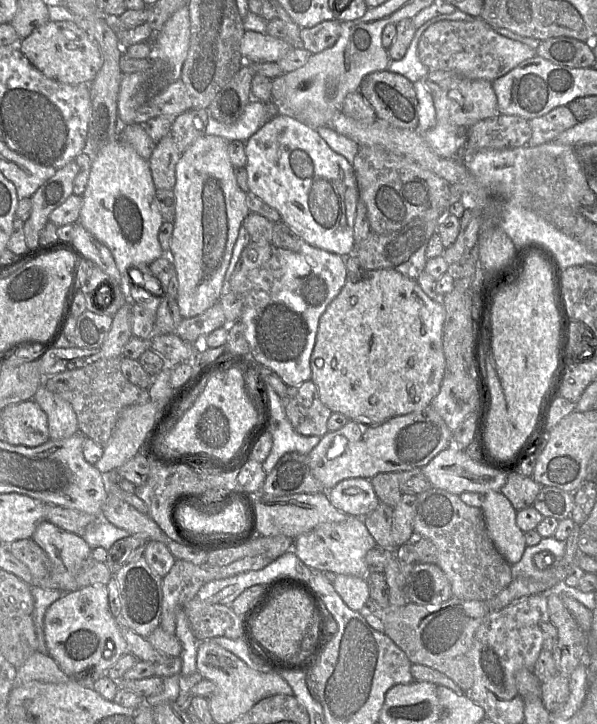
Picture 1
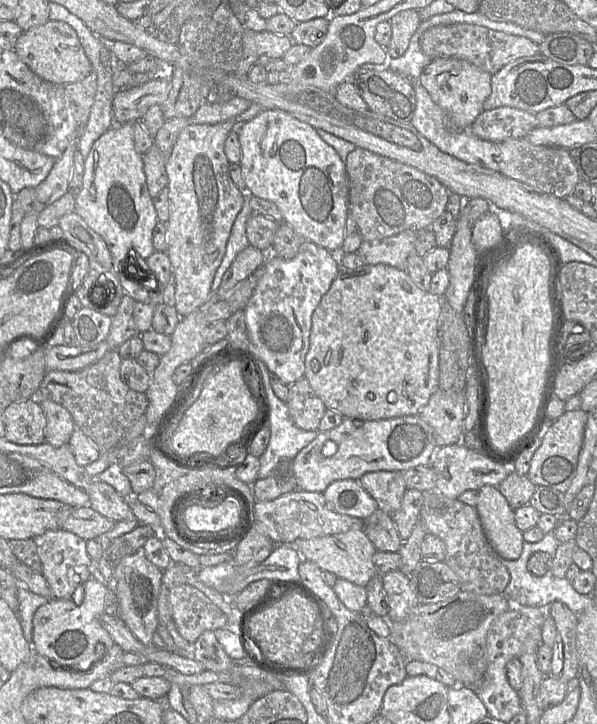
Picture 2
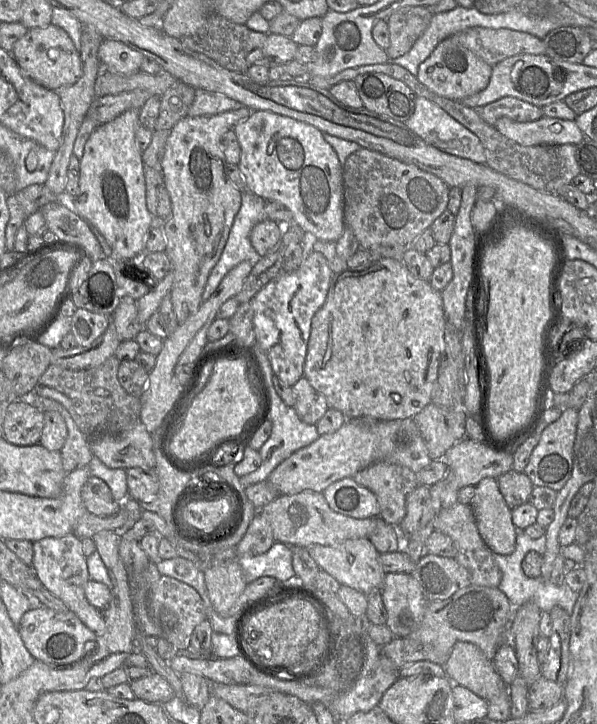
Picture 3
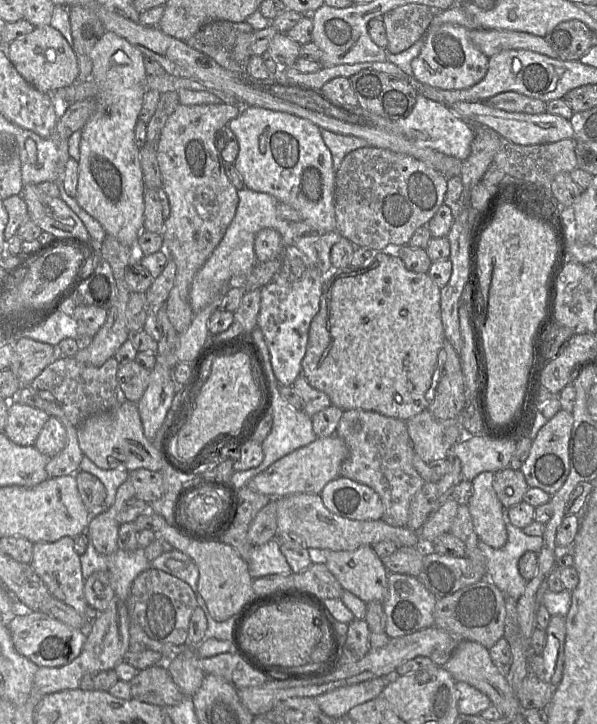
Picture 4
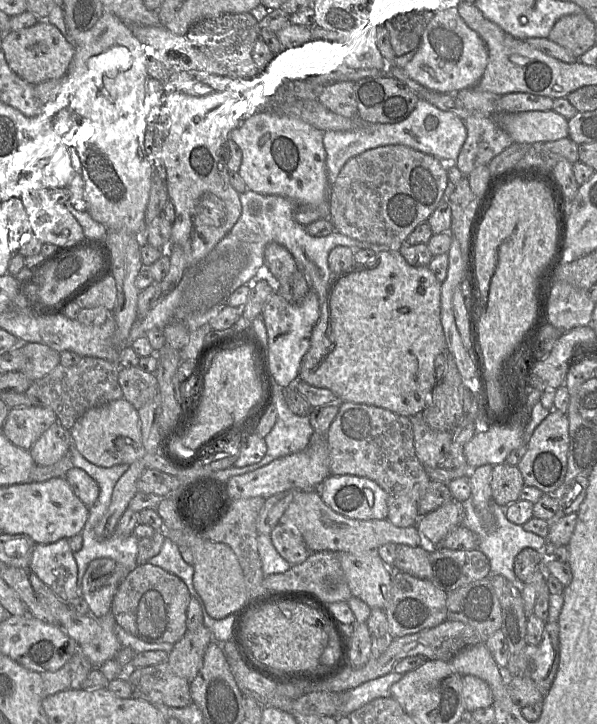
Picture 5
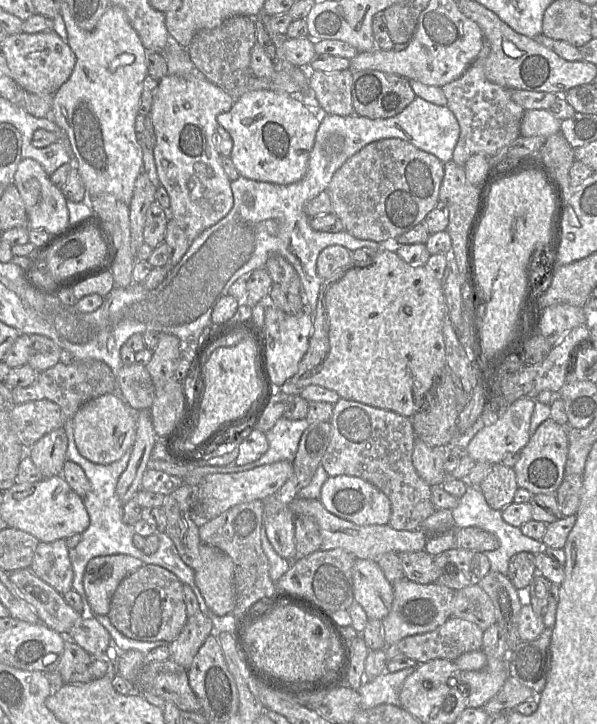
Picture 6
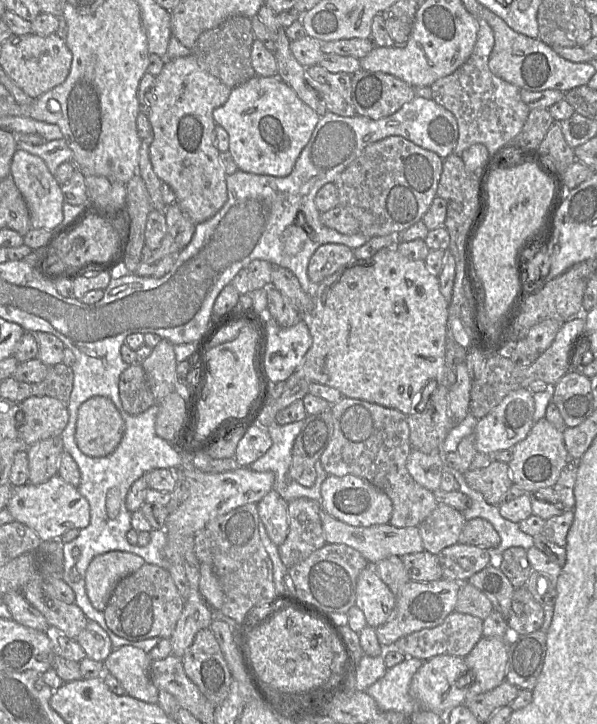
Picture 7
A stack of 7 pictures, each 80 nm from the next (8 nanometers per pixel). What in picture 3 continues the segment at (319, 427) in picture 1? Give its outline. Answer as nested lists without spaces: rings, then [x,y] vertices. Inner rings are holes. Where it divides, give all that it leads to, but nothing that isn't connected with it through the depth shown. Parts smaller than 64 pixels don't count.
[[[302,376],[293,386],[296,393],[296,410],[299,418],[307,424],[316,424],[328,410],[328,404],[323,394],[312,387]]]

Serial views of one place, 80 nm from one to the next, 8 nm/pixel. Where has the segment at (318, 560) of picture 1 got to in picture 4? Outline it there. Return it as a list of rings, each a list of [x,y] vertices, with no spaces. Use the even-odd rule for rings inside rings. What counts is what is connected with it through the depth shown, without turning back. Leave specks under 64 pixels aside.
[[[364,545],[351,551],[314,553],[326,564],[344,590],[365,603],[382,603],[388,592],[389,571],[372,546]]]

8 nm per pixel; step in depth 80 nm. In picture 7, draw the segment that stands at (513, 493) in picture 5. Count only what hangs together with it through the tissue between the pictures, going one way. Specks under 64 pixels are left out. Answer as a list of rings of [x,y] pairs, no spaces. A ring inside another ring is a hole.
[[[497,460],[485,468],[466,471],[464,478],[472,489],[484,496],[487,503],[496,506],[504,502],[513,485],[508,464]]]

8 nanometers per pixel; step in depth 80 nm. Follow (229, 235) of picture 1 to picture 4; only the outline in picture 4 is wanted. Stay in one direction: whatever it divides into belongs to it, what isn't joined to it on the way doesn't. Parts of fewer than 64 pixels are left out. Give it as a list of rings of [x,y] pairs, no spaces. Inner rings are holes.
[[[226,103],[180,104],[166,121],[156,145],[162,188],[170,203],[170,215],[164,222],[164,249],[176,264],[174,285],[165,308],[179,334],[188,329],[195,315],[189,303],[193,279],[225,235],[238,206],[238,190],[225,174],[215,136],[241,109]]]

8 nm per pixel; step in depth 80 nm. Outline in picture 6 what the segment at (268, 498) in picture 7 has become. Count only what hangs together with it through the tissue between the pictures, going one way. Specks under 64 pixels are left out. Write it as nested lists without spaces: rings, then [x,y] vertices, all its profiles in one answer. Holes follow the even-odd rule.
[[[283,508],[272,516],[265,516],[263,527],[274,550],[284,559],[293,561],[296,555],[294,515]]]

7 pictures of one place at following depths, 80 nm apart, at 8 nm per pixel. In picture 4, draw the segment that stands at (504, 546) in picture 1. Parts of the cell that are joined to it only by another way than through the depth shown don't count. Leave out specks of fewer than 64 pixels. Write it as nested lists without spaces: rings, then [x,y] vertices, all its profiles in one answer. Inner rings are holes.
[[[486,471],[472,480],[473,493],[467,504],[479,539],[493,548],[507,542],[505,507],[493,487],[493,472]]]

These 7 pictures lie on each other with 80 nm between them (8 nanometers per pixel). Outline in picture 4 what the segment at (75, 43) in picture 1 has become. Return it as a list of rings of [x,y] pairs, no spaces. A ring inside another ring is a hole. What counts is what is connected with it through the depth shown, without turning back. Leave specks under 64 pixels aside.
[[[51,25],[35,27],[25,35],[19,36],[5,46],[11,63],[25,81],[43,93],[69,87],[75,83],[79,74],[79,64],[74,50],[63,35]]]

